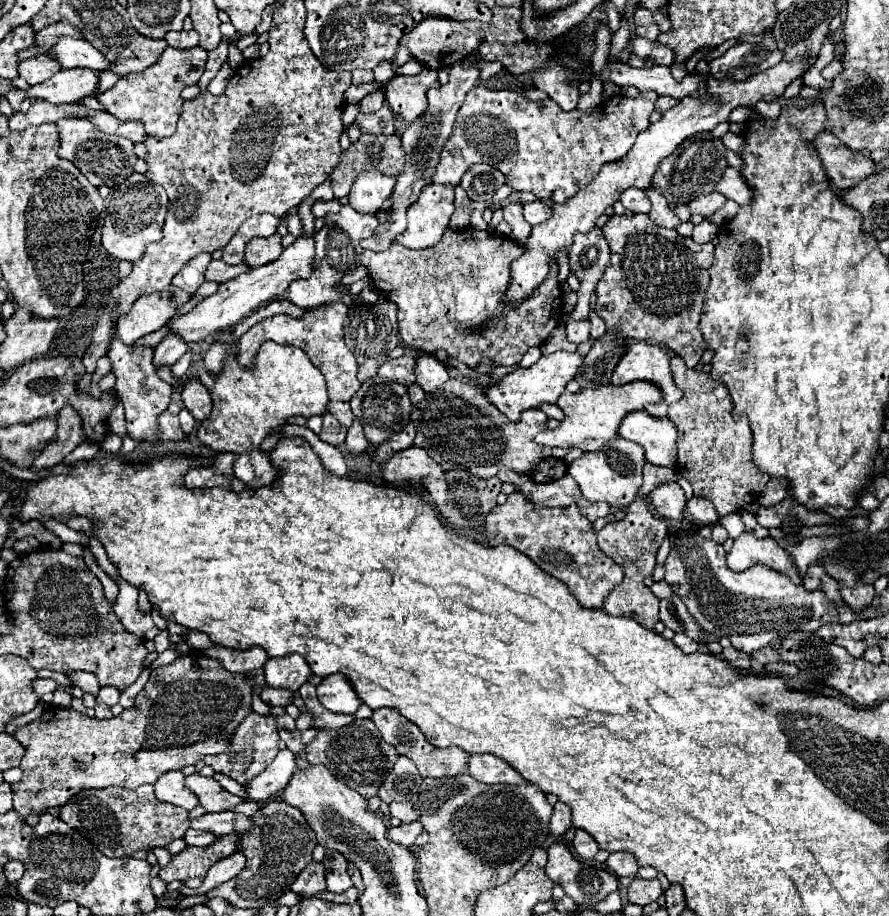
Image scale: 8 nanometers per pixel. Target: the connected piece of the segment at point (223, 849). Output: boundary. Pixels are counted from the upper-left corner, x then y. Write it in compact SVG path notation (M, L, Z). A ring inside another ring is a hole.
M224 835L208 847L186 847L182 853L174 855L166 867L160 869L158 877L164 883L170 883L174 879L186 881L192 877L204 877L216 861L236 851L238 841L240 841L238 835Z

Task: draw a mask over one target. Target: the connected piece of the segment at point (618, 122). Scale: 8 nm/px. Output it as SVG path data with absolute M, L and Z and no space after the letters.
M472 89L468 91L458 111L454 131L444 143L436 173L430 181L440 185L458 185L470 165L488 163L500 169L506 175L506 183L512 185L516 191L530 191L546 205L564 203L564 199L570 199L572 195L576 195L576 191L586 187L600 173L600 167L604 163L618 161L630 151L638 133L650 127L650 115L654 111L656 99L658 95L652 91L642 91L636 99L614 95L610 97L610 103L602 103L590 113L582 113L578 109L564 111L556 103L552 103L552 99L532 103L522 95L522 91Z

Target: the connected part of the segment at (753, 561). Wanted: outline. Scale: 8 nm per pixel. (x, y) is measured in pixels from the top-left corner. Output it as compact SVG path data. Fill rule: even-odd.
M742 533L738 539L734 539L734 547L727 553L726 563L732 571L742 571L760 563L790 577L792 583L802 585L802 577L794 565L792 555L772 537L758 539L752 533Z

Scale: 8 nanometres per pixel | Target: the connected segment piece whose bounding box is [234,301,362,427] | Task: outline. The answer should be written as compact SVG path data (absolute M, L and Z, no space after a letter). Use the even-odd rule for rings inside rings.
M338 301L338 303L326 303L326 305L318 305L314 309L310 309L304 317L294 319L290 315L274 315L268 317L260 323L256 323L254 327L250 327L238 341L236 341L236 363L240 367L252 367L258 349L262 345L262 337L272 339L276 343L284 343L284 345L294 345L300 347L308 359L318 367L318 371L324 375L326 379L326 387L328 387L328 405L330 405L330 413L338 419L340 425L350 427L354 421L354 415L350 411L350 399L352 395L360 389L360 381L356 379L358 373L358 363L354 359L354 355L350 353L350 349L344 343L344 335L342 335L342 323L348 315L348 307Z

